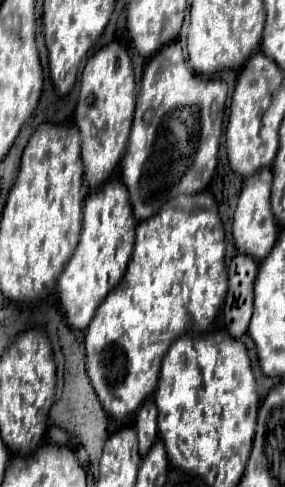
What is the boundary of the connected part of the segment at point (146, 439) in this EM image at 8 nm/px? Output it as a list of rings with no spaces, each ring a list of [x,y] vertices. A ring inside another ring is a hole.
[[[152,398],[146,400],[136,414],[136,432],[138,432],[138,440],[140,440],[140,456],[148,454],[148,450],[152,448],[152,442],[156,442],[156,438],[158,438],[156,416],[158,416],[156,404]]]

